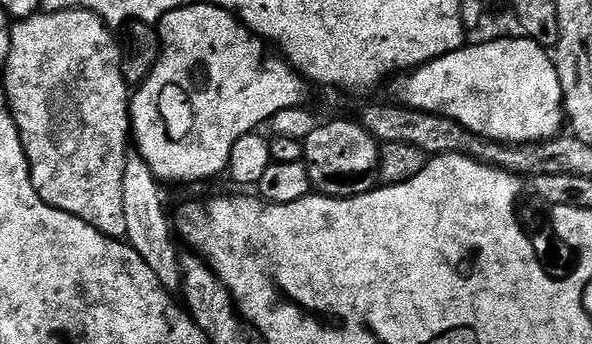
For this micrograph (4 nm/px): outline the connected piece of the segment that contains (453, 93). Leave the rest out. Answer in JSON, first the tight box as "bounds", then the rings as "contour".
{"bounds":[391,36,567,145],"contour":[[[516,36],[485,41],[482,45],[469,43],[439,59],[420,65],[418,69],[394,76],[391,81],[392,100],[407,109],[438,113],[455,119],[467,131],[489,141],[502,141],[504,145],[532,145],[552,141],[562,132],[567,121],[556,60],[546,46],[535,43],[530,37]]]}

